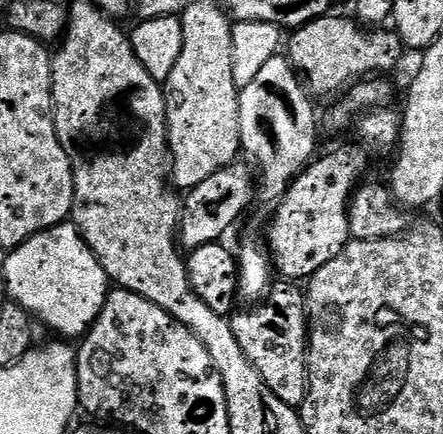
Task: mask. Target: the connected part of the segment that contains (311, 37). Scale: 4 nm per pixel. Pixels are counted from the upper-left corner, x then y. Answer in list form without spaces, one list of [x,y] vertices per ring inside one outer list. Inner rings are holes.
[[[326,16],[308,22],[306,26],[296,27],[293,34],[287,38],[287,57],[294,70],[297,71],[302,83],[310,95],[325,98],[328,94],[340,95],[350,84],[364,80],[370,76],[381,76],[385,70],[393,70],[401,62],[401,57],[407,54],[407,48],[402,44],[401,37],[393,28],[366,28],[360,21],[349,18],[333,18]]]

